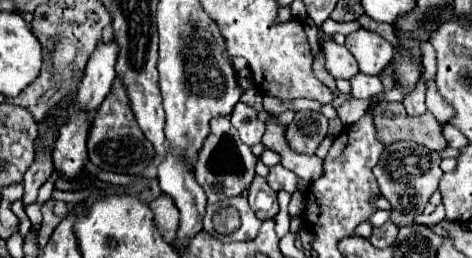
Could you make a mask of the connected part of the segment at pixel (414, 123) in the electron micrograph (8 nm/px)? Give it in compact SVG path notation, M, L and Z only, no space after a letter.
M381 102L373 108L373 116L377 134L385 142L385 146L397 140L413 140L435 152L441 152L449 146L443 136L441 124L439 122L435 124L435 116L431 112L413 118L405 112L403 104Z

